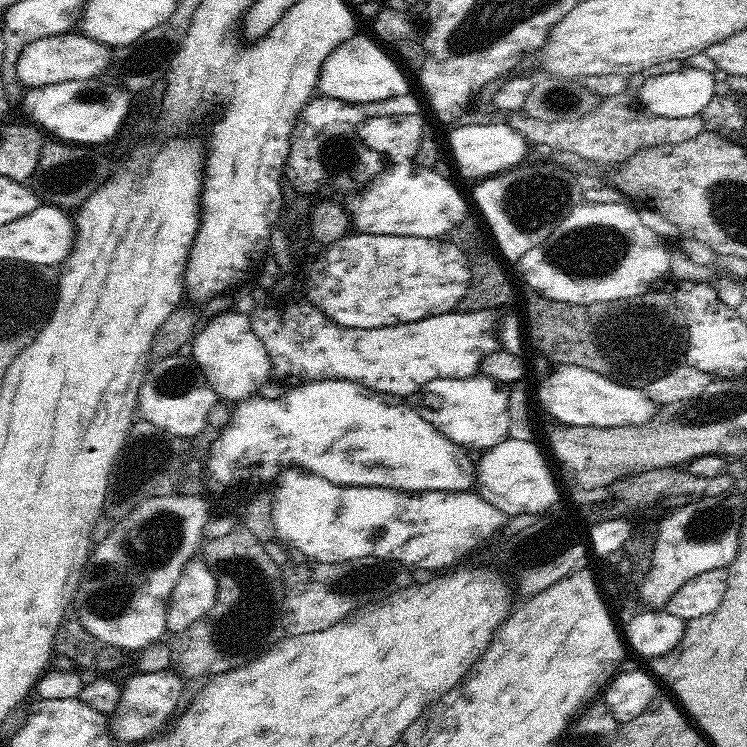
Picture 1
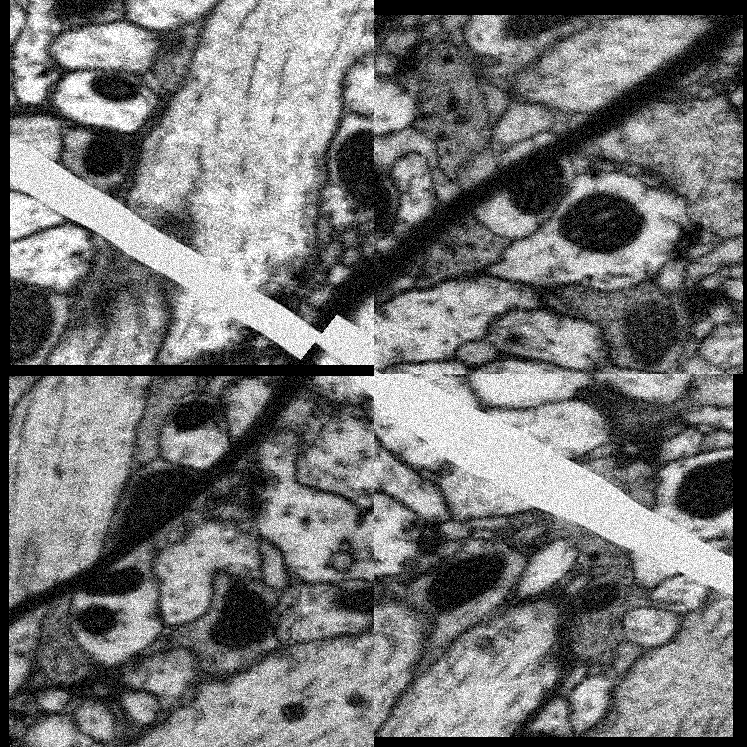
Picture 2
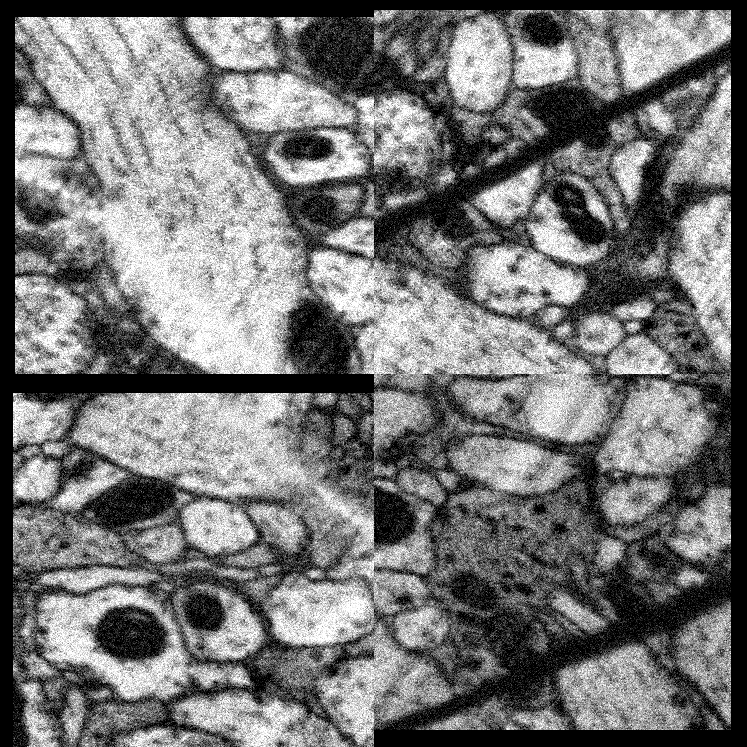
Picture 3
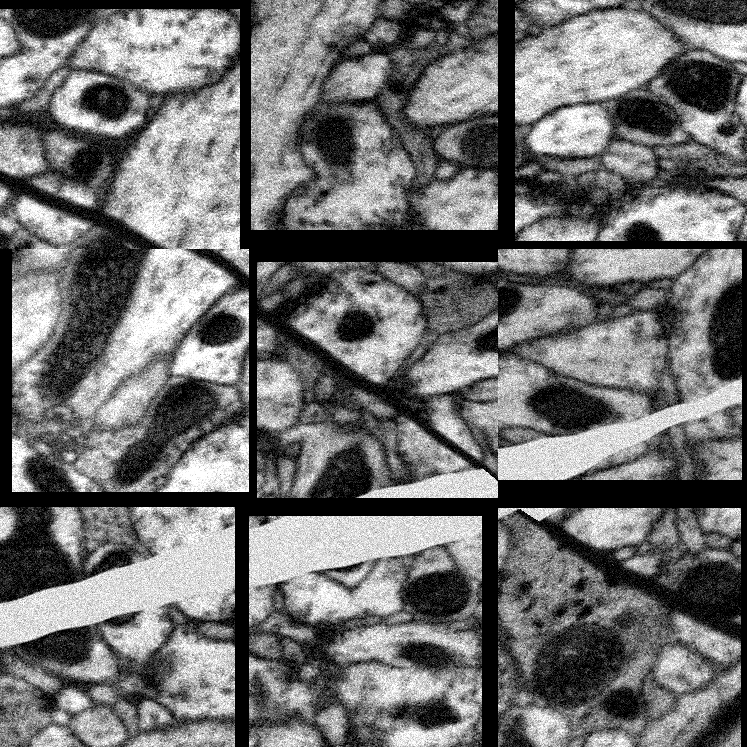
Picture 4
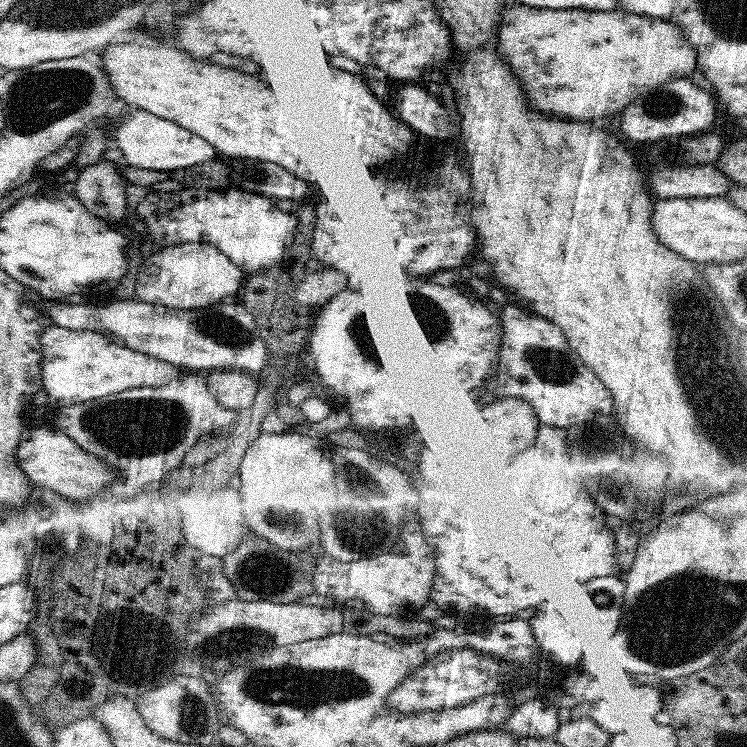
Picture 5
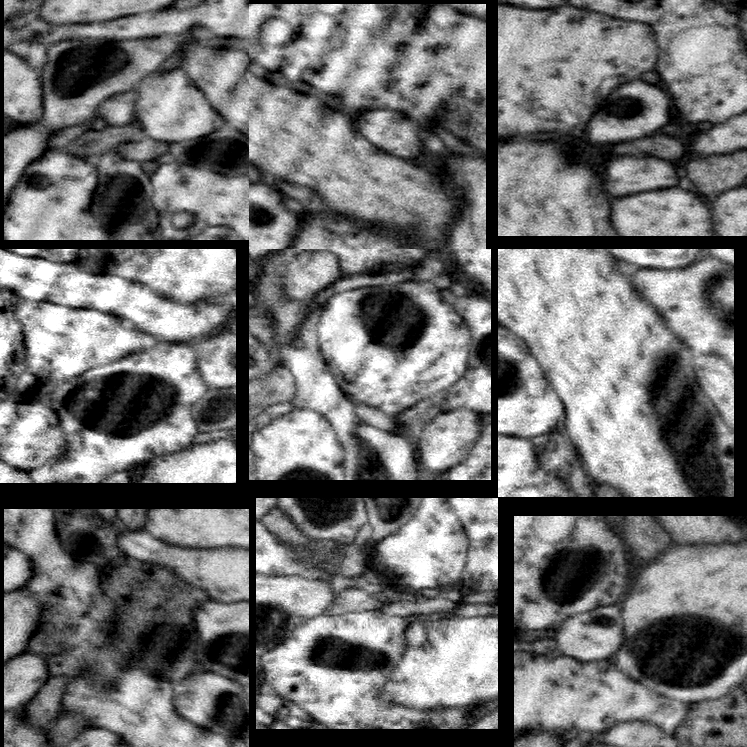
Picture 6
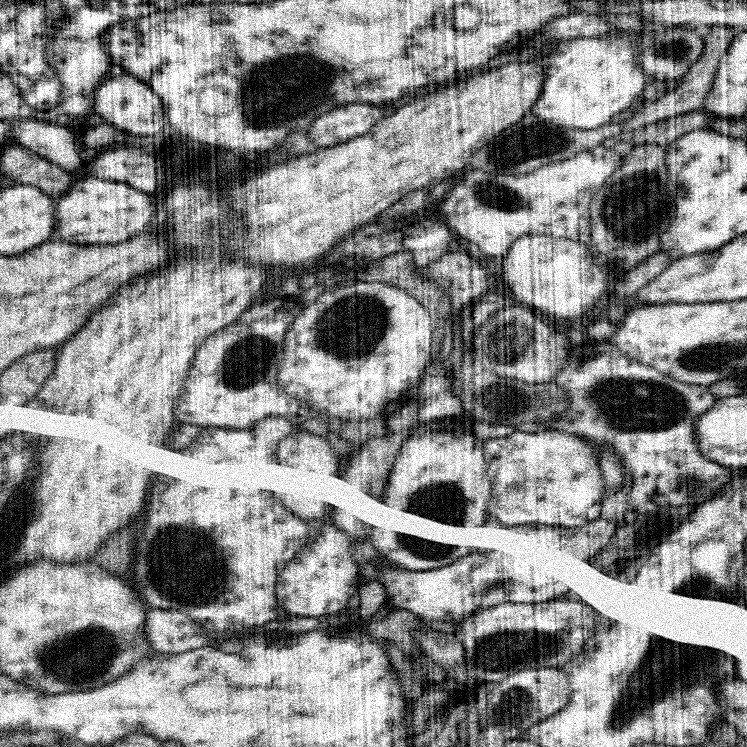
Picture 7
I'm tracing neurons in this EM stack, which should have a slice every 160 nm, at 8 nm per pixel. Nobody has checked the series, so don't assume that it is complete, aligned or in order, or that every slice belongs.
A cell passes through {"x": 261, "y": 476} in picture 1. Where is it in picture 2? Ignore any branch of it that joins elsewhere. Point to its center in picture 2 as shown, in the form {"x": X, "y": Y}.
{"x": 345, "y": 453}

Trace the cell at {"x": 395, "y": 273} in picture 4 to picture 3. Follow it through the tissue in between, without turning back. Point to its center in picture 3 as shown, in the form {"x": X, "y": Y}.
{"x": 26, "y": 261}

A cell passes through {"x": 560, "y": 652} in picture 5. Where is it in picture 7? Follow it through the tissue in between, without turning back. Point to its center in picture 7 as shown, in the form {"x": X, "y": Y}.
{"x": 168, "y": 632}

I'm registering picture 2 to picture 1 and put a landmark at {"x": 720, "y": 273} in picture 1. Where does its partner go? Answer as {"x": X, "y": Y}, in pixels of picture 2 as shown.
{"x": 726, "y": 253}

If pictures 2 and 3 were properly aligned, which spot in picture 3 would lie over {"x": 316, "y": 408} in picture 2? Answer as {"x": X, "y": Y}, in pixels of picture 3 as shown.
{"x": 398, "y": 69}

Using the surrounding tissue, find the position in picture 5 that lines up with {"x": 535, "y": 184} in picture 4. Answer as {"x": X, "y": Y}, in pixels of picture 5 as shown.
{"x": 212, "y": 197}

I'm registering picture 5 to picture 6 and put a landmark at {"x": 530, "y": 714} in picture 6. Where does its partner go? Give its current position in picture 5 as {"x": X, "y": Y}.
{"x": 501, "y": 700}

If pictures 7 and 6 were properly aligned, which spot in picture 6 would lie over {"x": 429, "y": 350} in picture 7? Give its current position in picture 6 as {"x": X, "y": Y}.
{"x": 318, "y": 355}

